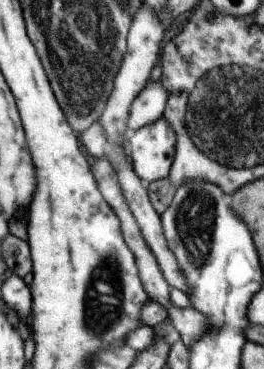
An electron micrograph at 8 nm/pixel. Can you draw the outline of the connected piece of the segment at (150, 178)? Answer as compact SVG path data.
M164 117L130 133L128 155L135 173L149 183L168 177L176 150L175 131Z

